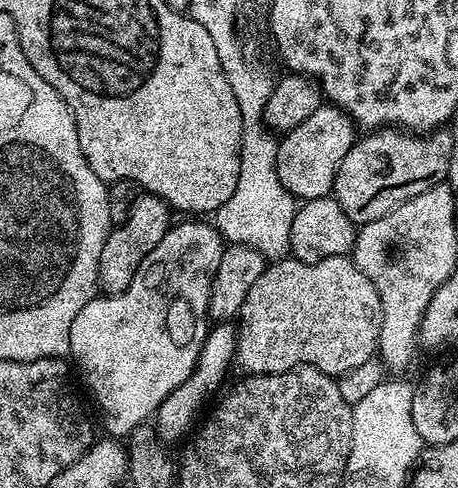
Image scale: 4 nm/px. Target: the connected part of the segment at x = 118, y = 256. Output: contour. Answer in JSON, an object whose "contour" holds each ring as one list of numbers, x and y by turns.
{"contour":[[142,192,133,202,129,218,119,226,110,228,109,238,103,243,103,251,99,255,97,279,102,294,112,295,127,291,131,287,131,279,135,279,135,271,139,271,139,263,163,239,171,224,169,204,162,197,153,193]]}

